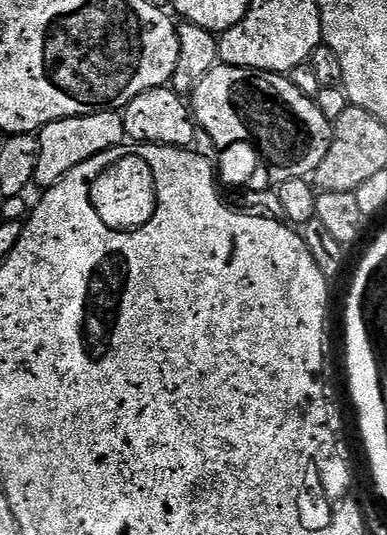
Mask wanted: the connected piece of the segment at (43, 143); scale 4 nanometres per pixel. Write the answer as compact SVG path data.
M107 110L90 116L74 116L63 118L57 122L51 122L38 134L40 140L40 151L38 152L38 168L36 169L36 182L41 187L55 186L60 179L78 164L90 160L94 156L123 147L126 142L124 133L123 113Z

